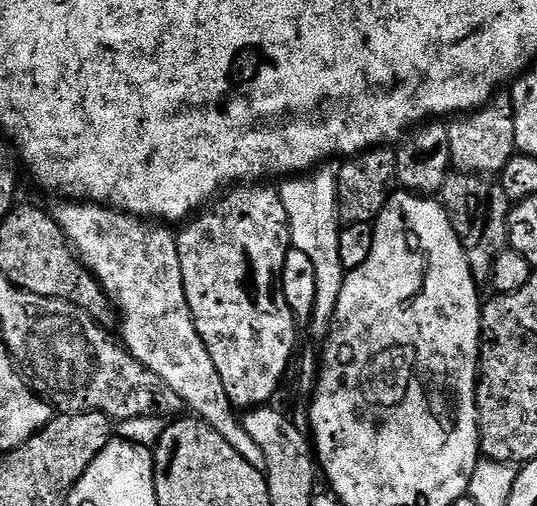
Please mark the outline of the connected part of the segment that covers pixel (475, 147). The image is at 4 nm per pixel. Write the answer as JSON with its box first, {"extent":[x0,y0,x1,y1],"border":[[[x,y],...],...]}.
{"extent":[448,95,518,175],"border":[[[497,95],[476,111],[466,112],[448,122],[452,164],[460,172],[486,175],[500,174],[505,164],[518,152],[515,143],[513,103],[508,96]]]}

